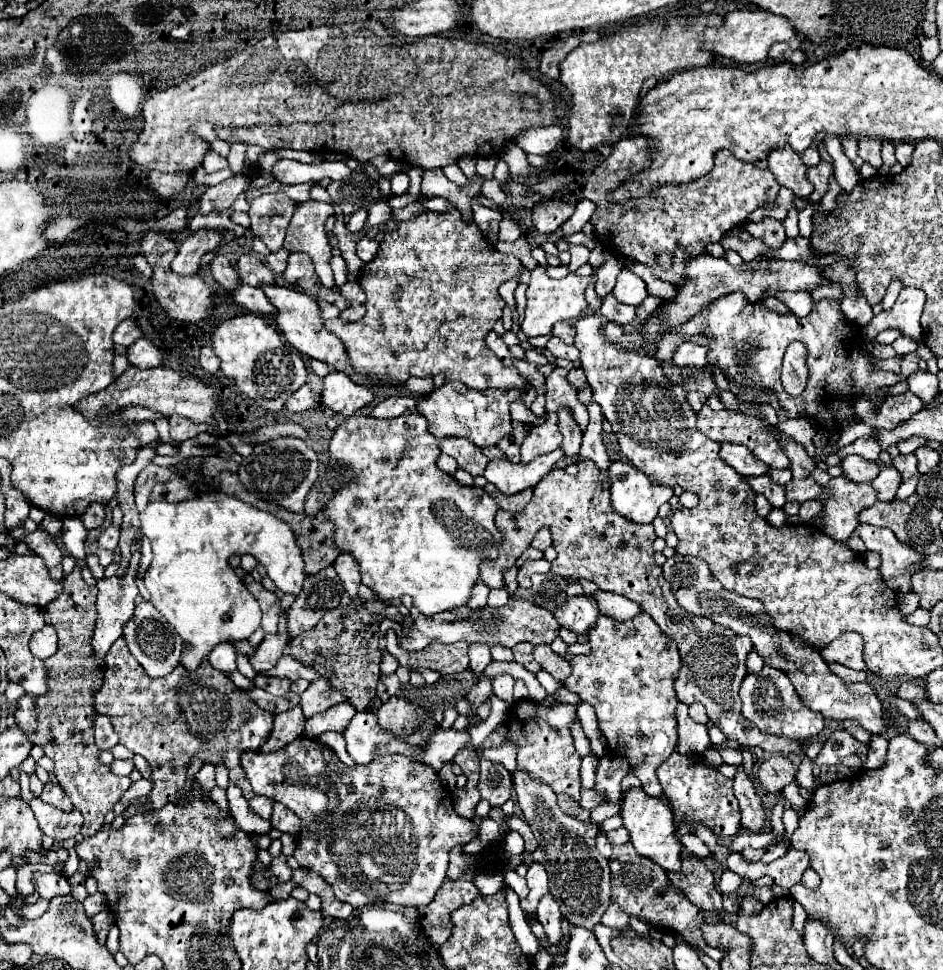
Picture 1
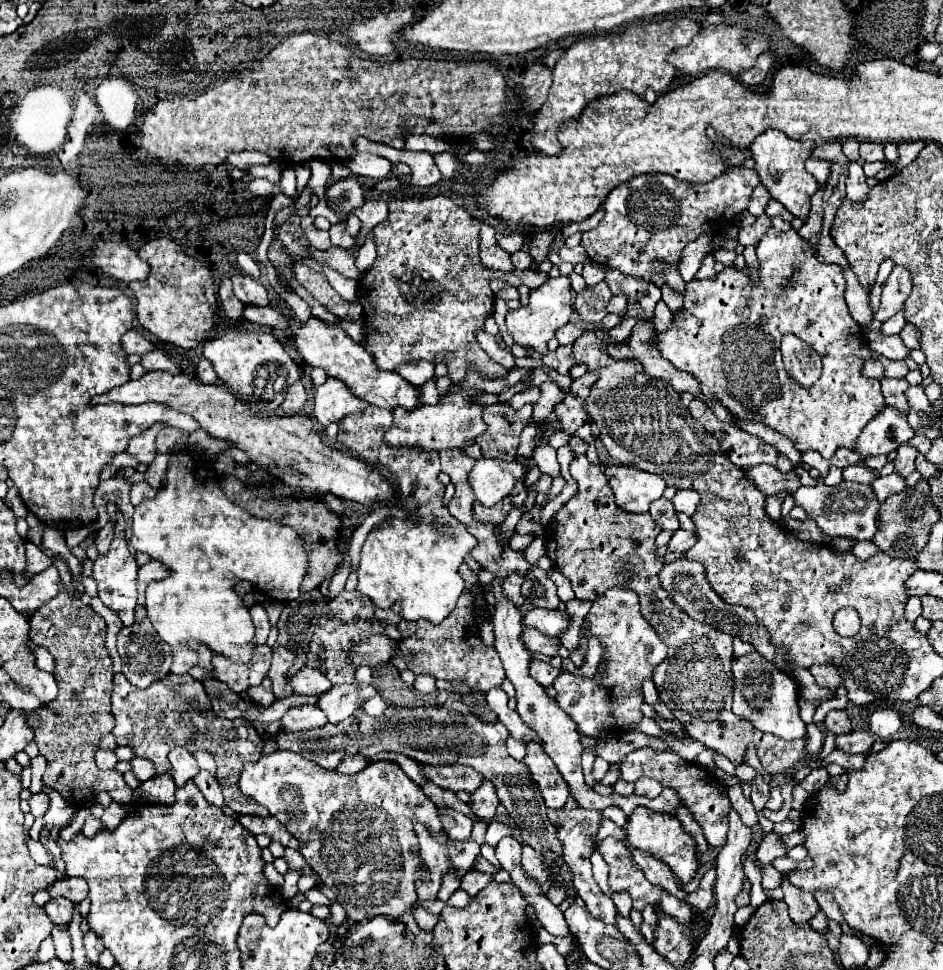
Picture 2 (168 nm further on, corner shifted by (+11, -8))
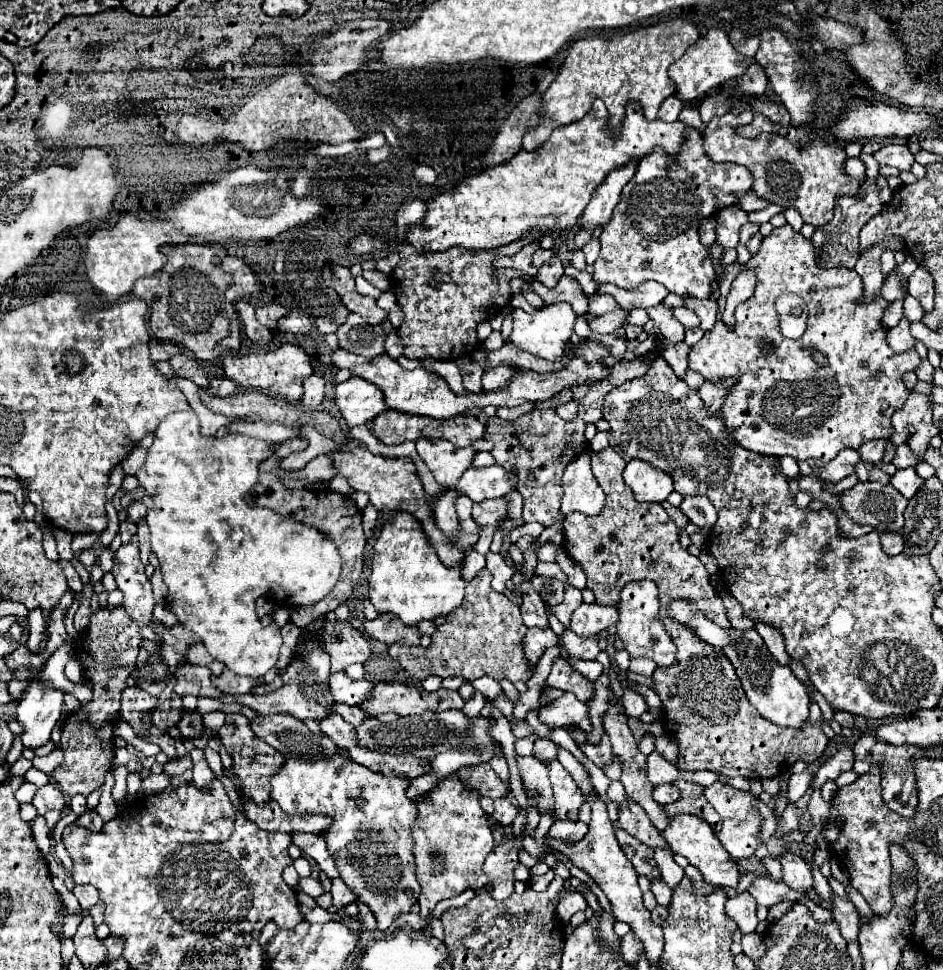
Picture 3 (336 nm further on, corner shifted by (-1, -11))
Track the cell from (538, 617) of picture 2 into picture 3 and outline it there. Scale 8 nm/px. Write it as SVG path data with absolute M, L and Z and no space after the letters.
M538 627L528 629L528 633L524 637L524 643L522 643L526 659L532 661L532 663L538 663L544 649L552 647L552 645L558 645L558 637L552 633L550 627L546 627L546 629L538 629Z

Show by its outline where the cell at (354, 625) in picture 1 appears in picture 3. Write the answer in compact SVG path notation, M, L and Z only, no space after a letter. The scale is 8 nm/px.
M382 613L376 619L362 621L364 633L382 643L400 643L400 645L418 645L420 633L418 627L408 627L398 621L392 613Z

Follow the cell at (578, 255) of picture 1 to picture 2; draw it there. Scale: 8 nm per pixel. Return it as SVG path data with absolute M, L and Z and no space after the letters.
M562 246L560 248L560 256L562 256L562 260L564 262L570 262L570 264L588 264L590 262L590 258L588 258L588 254L586 254L586 250L582 250L582 246L576 246L576 248L566 248L566 246Z

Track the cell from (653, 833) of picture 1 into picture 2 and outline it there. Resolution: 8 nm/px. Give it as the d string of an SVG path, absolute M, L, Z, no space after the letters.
M638 806L630 818L628 818L628 828L626 828L626 834L628 834L628 842L634 846L634 848L640 848L640 850L650 850L654 852L660 860L664 860L678 878L682 878L684 884L688 884L690 880L694 880L698 868L700 868L700 862L698 862L698 850L696 850L696 844L694 844L694 838L690 834L686 834L682 822L672 816L672 814L666 814L666 812L654 812L650 808L642 808Z

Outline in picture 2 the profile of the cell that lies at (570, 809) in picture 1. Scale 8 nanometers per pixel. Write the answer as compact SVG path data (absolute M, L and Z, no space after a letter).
M548 810L548 820L552 822L552 826L556 828L556 838L562 844L562 852L564 852L564 862L570 868L572 874L572 882L574 882L574 890L578 892L578 896L586 902L590 914L594 914L594 918L602 918L602 922L606 924L614 924L616 918L616 906L612 902L612 898L608 898L596 884L594 876L592 876L592 864L590 864L590 856L594 852L594 846L590 846L590 830L594 830L594 834L598 832L600 826L600 818L602 812L600 810Z

